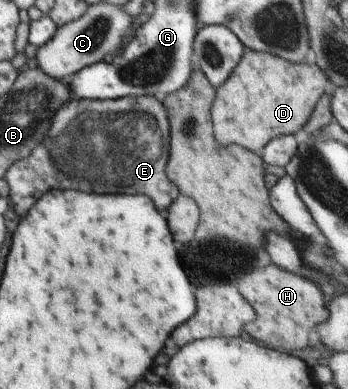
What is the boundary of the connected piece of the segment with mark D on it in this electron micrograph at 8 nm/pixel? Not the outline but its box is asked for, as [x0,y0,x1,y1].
[211,48,331,155]

